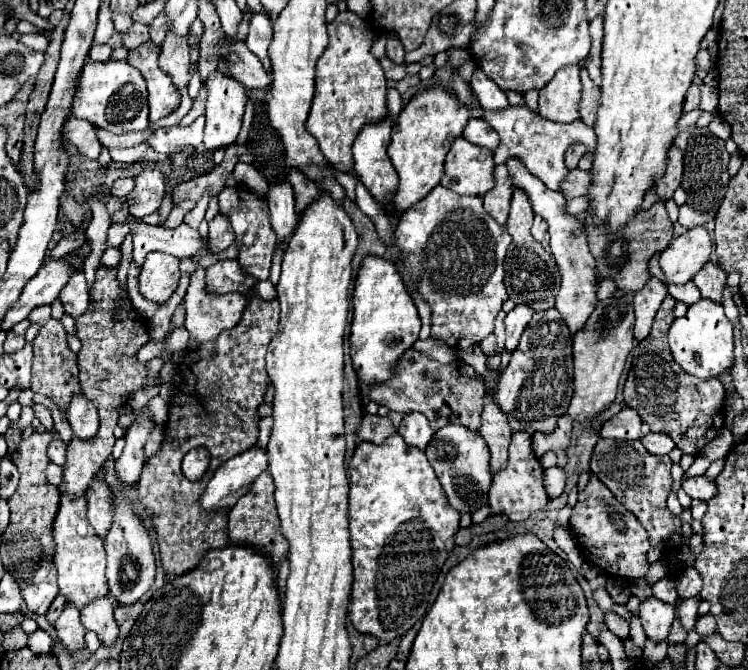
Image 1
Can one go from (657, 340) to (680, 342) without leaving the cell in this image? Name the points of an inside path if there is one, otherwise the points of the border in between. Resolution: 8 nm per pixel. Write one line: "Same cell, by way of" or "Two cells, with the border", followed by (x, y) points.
Two cells, with the border (676, 318), (673, 325), (668, 329), (668, 343), (673, 360), (691, 376), (696, 376), (701, 380), (719, 379)

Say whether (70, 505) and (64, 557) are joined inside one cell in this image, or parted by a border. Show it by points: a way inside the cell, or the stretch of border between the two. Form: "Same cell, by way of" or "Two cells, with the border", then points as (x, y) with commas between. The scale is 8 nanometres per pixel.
Same cell, by way of (63, 531)

